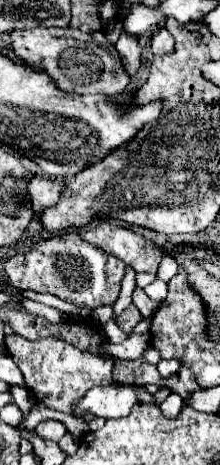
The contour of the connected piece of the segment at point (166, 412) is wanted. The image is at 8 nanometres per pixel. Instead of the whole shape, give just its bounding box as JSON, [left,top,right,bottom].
[158,393,184,417]

